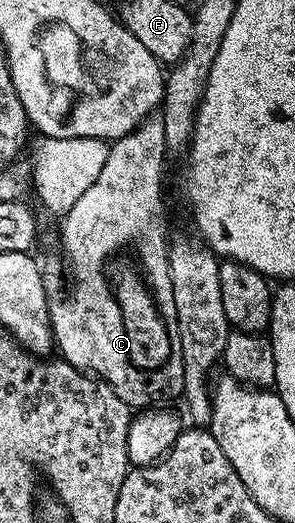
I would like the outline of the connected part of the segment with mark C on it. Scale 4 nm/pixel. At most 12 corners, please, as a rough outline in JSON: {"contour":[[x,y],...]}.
{"contour":[[162,115],[62,217],[58,355],[132,410],[183,392]]}

